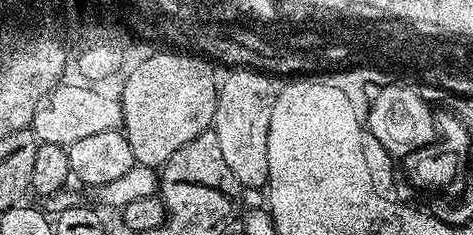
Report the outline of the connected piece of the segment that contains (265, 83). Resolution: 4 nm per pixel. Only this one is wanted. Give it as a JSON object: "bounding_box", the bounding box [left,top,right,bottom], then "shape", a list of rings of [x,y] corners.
{"bounding_box":[213,67,277,189],"shape":[[[235,67],[217,85],[213,131],[240,187],[263,189],[269,179],[269,119],[277,96],[277,85],[270,80],[274,81],[266,72]]]}

